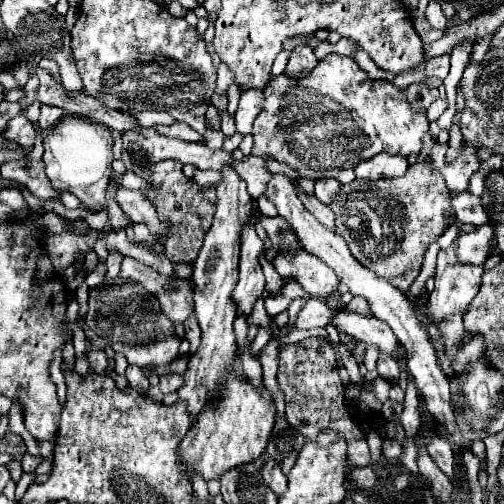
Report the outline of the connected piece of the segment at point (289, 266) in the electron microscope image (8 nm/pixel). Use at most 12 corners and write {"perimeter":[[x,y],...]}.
{"perimeter":[[281,250],[273,266],[315,298],[337,292],[335,272],[307,252]]}

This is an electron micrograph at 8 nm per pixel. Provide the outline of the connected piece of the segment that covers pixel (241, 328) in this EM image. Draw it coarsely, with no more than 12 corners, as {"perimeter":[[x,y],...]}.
{"perimeter":[[245,318],[235,320],[235,336],[239,348],[247,346],[247,324]]}

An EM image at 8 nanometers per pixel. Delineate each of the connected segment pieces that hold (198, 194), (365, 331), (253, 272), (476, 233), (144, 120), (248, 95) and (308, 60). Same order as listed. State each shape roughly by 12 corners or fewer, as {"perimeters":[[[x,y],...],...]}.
{"perimeters":[[[173,160],[149,168],[143,196],[169,228],[165,256],[193,264],[215,204]],[[339,312],[329,324],[339,334],[401,352],[389,326],[375,316]],[[253,220],[241,236],[239,282],[233,290],[237,316],[251,316],[263,296],[259,264],[263,240]],[[491,224],[459,238],[461,262],[483,266],[495,236]],[[163,110],[133,111],[142,127],[169,126],[174,118]],[[263,90],[241,94],[235,112],[239,134],[251,134],[263,108]],[[297,46],[287,62],[287,76],[301,78],[317,66],[309,46]]]}

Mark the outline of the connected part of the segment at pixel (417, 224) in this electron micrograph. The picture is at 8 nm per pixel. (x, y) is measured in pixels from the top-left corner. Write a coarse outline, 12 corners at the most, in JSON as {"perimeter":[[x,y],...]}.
{"perimeter":[[429,168],[353,180],[329,204],[357,262],[401,292],[453,214]]}

